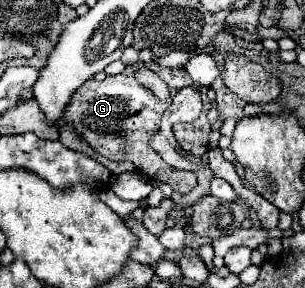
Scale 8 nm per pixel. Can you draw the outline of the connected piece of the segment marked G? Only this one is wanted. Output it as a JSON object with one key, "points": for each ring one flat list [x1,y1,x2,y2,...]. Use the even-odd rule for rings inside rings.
{"points":[[138,61,116,76,106,76,102,82,86,80,74,94,64,110,64,122,72,128,104,158,114,162,132,162,137,170,146,174,152,182,164,182,174,192,188,194,196,186,196,174,186,170,176,170,160,158,160,154,148,148,150,136,160,130,160,118,168,106,168,100,158,100,146,86,138,84,134,74,143,63]]}

